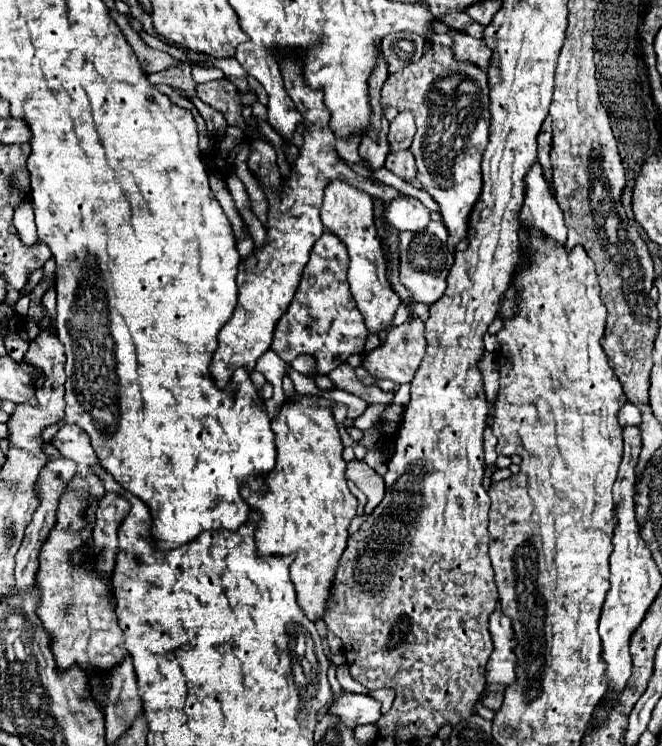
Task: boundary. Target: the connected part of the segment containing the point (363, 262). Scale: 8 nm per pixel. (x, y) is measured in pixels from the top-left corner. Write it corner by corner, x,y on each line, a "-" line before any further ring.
341,180
329,182
329,186
325,188
323,206
321,206
321,222
331,234
335,234
347,246
347,252
351,258
349,274
347,274
347,280
351,284
351,294
357,302
357,308
361,310
361,314
365,318
367,330
381,332
385,326
391,324
401,300
391,290
391,284
385,278
387,264
385,264
381,240
375,230
371,196
359,188
353,188
349,184
341,182

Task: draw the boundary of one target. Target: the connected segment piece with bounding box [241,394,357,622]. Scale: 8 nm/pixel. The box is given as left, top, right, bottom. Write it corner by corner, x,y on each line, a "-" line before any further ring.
301,396
297,400
285,400
271,420
271,430
277,440
277,464
265,474
265,492
259,494
249,486
241,486
243,500
259,512
261,520
255,530
257,552
263,554
291,554
295,552
295,560
291,564
291,580
297,588
297,602
307,612
309,620
317,620
325,612
325,600
329,596
331,580
335,576
339,558
347,546
349,524
357,514
357,498
351,494
345,478
345,460
343,460
343,442
339,436
339,426
333,418
333,400
323,396

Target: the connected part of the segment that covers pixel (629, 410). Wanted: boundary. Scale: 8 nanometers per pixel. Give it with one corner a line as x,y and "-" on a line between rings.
627,402
625,406
621,406
617,418
619,418
619,424
621,424
623,428
625,428
625,426
637,426
637,424
641,422
641,414
639,414
637,406
631,406
629,402

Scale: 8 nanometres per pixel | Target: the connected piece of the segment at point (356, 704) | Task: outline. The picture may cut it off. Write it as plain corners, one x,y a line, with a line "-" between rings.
341,690
339,696
331,698
329,714
337,716
347,728
355,728
359,724
373,724
381,716
381,704
369,694
355,694
349,690

